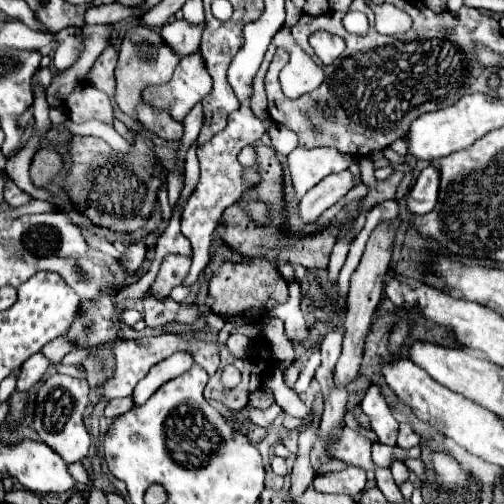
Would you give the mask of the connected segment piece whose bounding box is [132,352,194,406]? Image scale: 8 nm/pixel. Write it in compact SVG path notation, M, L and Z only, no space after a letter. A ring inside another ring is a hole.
M174 352L170 358L158 362L134 388L134 406L144 404L164 382L184 374L194 364L192 354L188 352Z

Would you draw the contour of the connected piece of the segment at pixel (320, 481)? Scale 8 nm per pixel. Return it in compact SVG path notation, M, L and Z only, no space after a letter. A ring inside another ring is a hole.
M348 464L340 472L330 472L314 478L314 488L328 494L348 494L356 496L366 486L366 470L354 464Z

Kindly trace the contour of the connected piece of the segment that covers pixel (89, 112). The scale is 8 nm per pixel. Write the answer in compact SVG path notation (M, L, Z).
M90 84L78 86L66 100L66 108L70 110L70 120L76 124L88 120L100 120L104 124L114 122L114 110L110 98Z

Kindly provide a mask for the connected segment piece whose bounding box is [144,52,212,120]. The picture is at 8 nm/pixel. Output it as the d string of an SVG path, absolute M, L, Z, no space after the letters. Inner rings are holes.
M202 54L182 56L182 62L174 70L172 80L156 90L146 90L144 98L154 108L164 108L174 120L184 120L184 116L212 90L212 78L206 70Z

